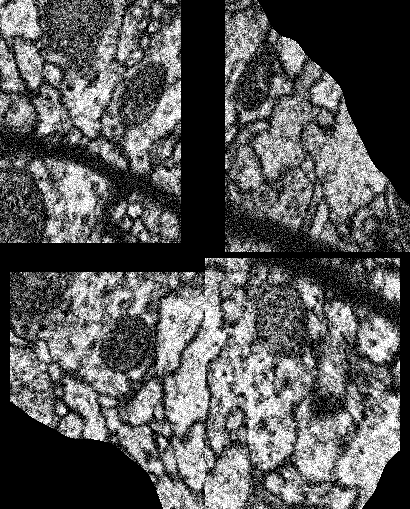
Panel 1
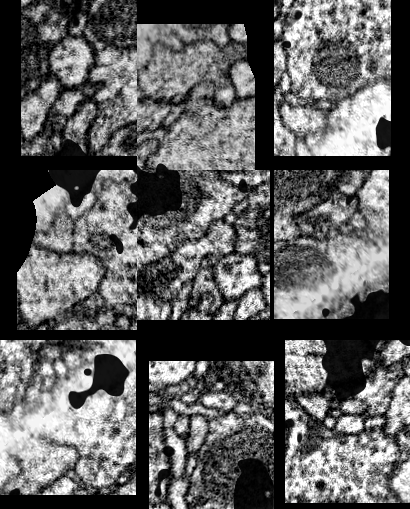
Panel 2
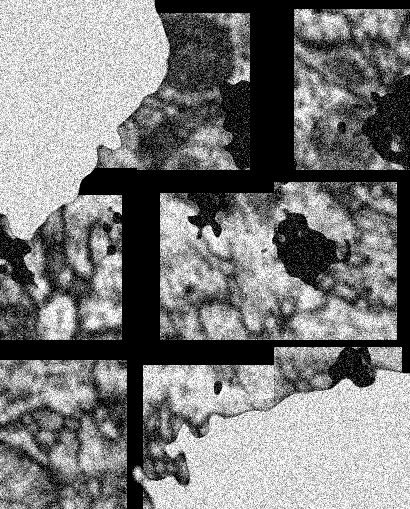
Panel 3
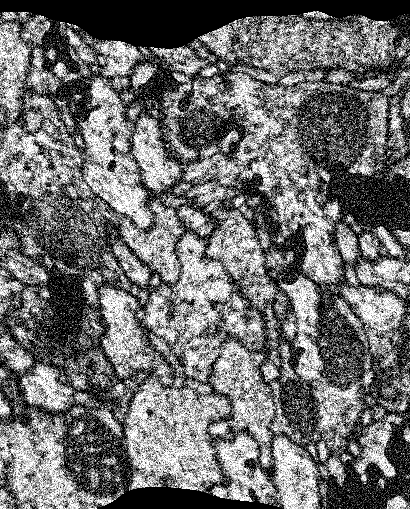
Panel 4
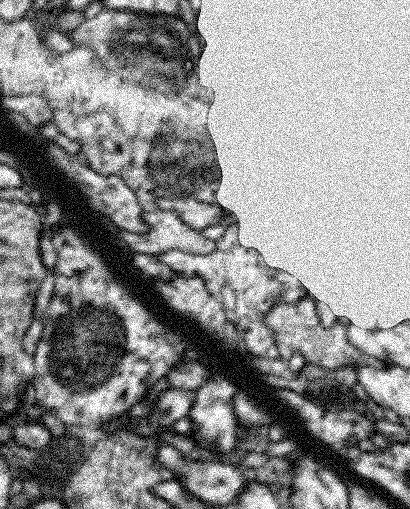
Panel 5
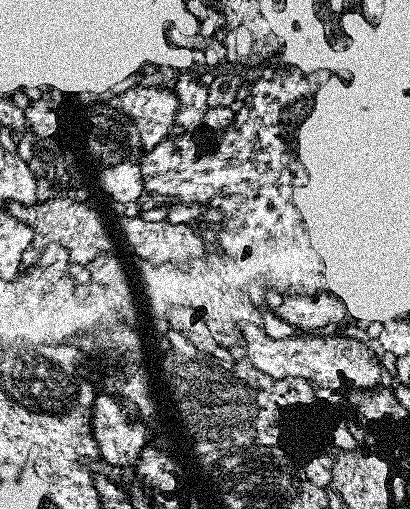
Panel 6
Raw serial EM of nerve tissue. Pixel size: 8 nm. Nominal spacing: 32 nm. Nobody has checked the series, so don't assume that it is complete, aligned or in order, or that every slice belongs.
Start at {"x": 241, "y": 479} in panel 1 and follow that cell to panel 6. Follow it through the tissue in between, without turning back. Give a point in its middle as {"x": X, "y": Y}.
{"x": 372, "y": 483}

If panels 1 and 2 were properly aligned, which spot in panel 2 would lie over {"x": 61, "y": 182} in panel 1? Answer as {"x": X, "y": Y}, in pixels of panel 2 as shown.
{"x": 304, "y": 456}

